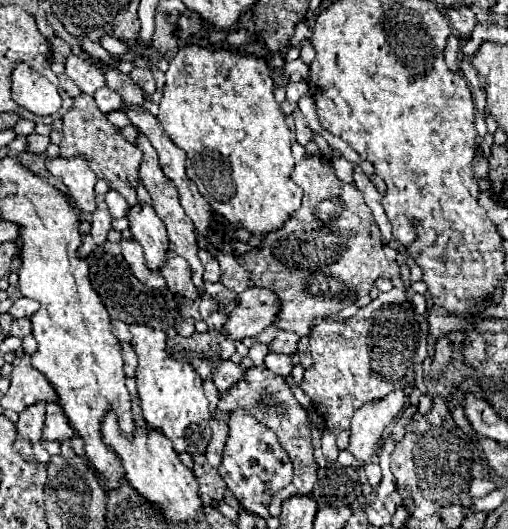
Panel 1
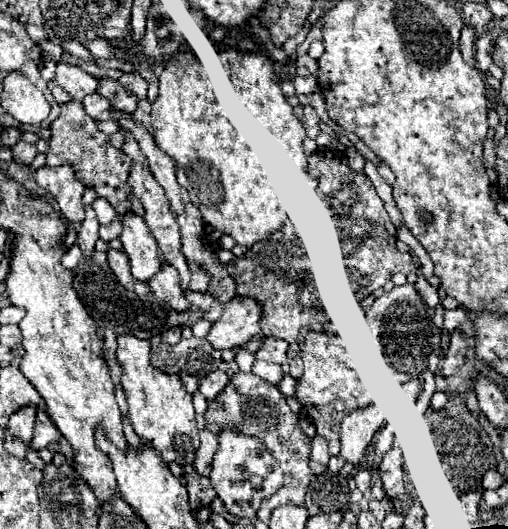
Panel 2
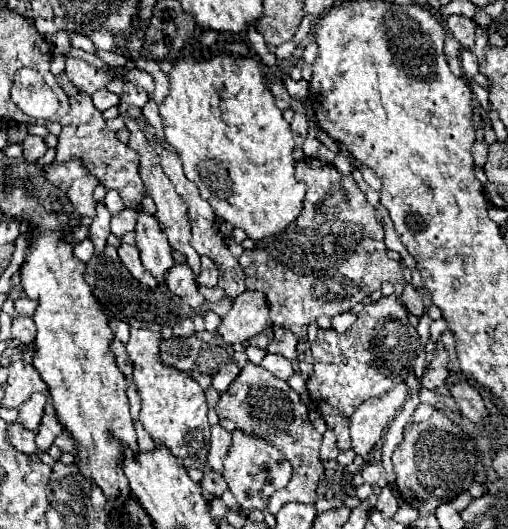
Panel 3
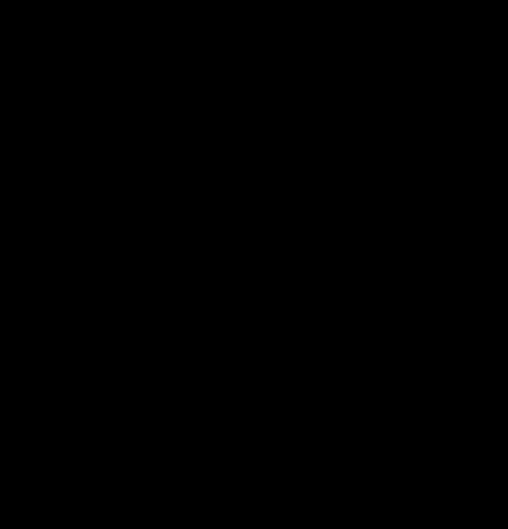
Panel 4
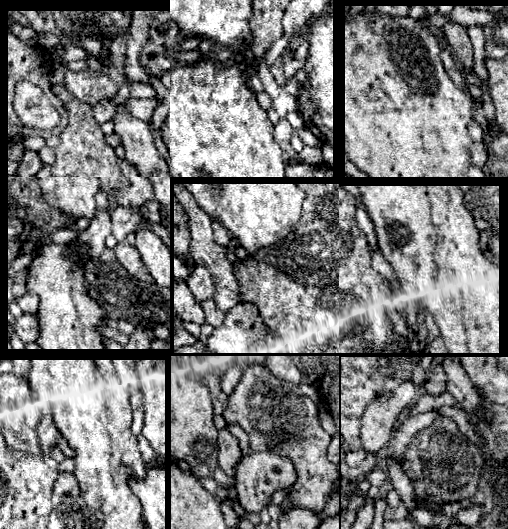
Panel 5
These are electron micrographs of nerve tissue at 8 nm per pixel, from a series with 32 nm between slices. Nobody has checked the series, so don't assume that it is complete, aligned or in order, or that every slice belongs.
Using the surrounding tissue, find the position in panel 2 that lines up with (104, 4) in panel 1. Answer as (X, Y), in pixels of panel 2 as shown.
(96, 9)

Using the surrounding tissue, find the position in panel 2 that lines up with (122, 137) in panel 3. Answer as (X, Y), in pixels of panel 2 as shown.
(112, 143)

